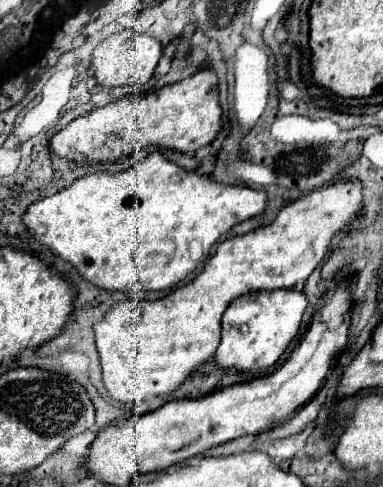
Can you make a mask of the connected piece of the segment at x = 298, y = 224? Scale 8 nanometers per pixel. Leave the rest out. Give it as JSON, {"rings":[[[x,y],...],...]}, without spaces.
{"rings":[[[339,179],[339,181],[335,181],[333,185],[327,185],[327,187],[321,187],[321,189],[313,189],[311,193],[299,197],[297,201],[287,203],[287,205],[279,211],[277,219],[275,219],[271,225],[267,225],[267,227],[259,227],[257,231],[249,231],[247,235],[231,237],[231,239],[225,239],[223,243],[219,243],[215,255],[205,263],[203,271],[201,271],[193,281],[189,281],[187,285],[177,287],[175,291],[171,291],[169,295],[165,295],[163,299],[157,299],[157,301],[135,301],[135,299],[131,299],[131,301],[121,301],[121,303],[117,303],[111,311],[107,311],[105,317],[103,317],[97,325],[93,325],[93,331],[97,333],[97,341],[95,341],[95,343],[97,343],[99,357],[101,357],[103,385],[107,387],[107,393],[109,393],[115,401],[121,401],[121,403],[137,403],[137,401],[143,401],[145,395],[157,395],[157,397],[171,395],[171,393],[173,393],[173,391],[175,391],[175,389],[177,389],[177,387],[179,387],[179,385],[181,385],[181,383],[183,383],[183,381],[185,381],[185,379],[187,379],[197,367],[201,367],[203,363],[207,363],[207,361],[215,355],[215,349],[217,349],[217,345],[219,345],[219,337],[221,337],[221,315],[223,315],[223,311],[227,309],[227,305],[229,305],[235,297],[245,295],[245,293],[251,293],[251,291],[261,291],[261,289],[301,287],[301,285],[307,281],[307,277],[309,277],[309,275],[311,275],[311,273],[323,263],[323,259],[329,255],[331,245],[333,245],[333,239],[335,239],[345,227],[349,227],[351,221],[353,221],[355,217],[361,215],[361,211],[363,211],[361,189],[363,189],[363,185],[361,185],[359,179]]]}

